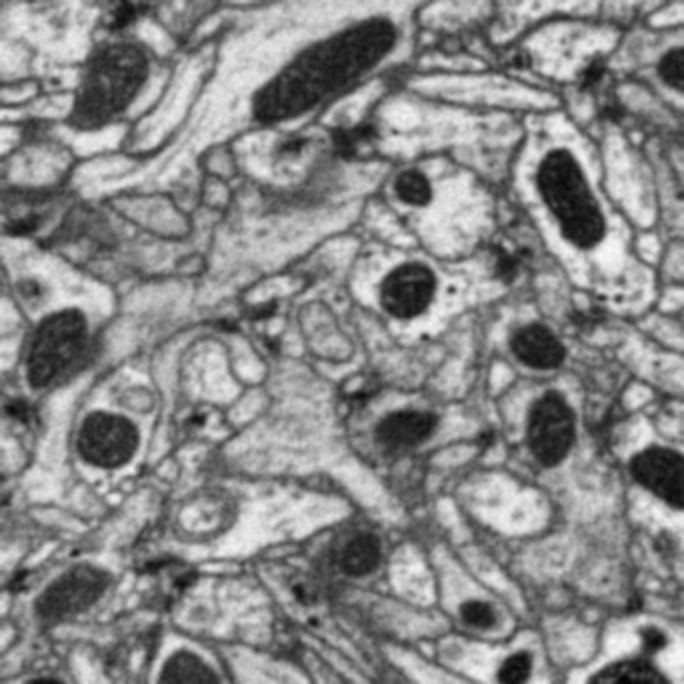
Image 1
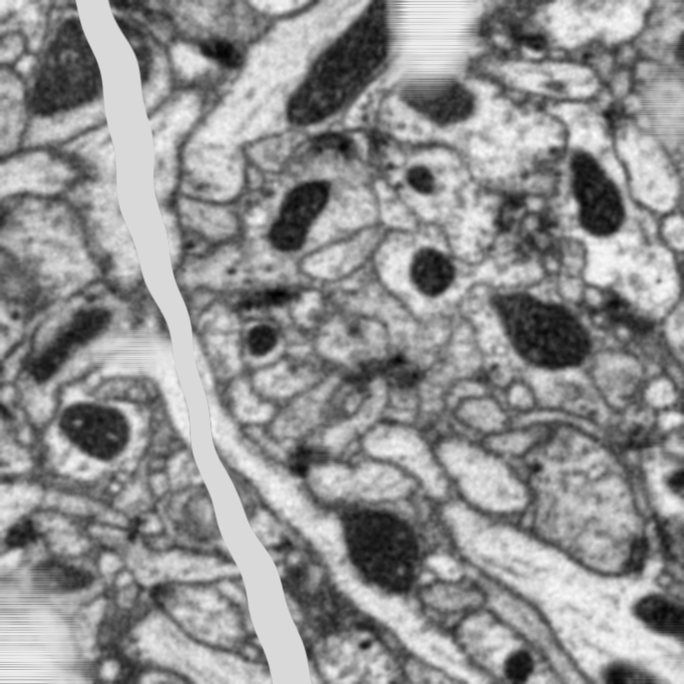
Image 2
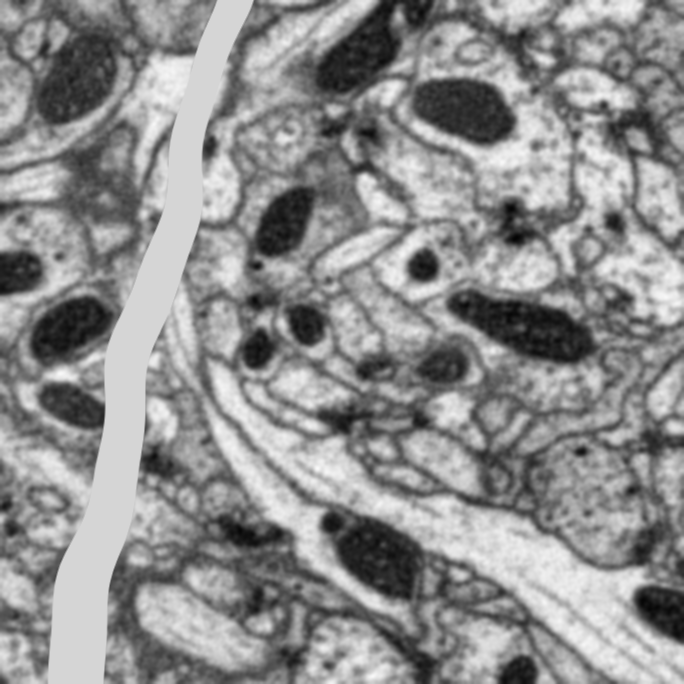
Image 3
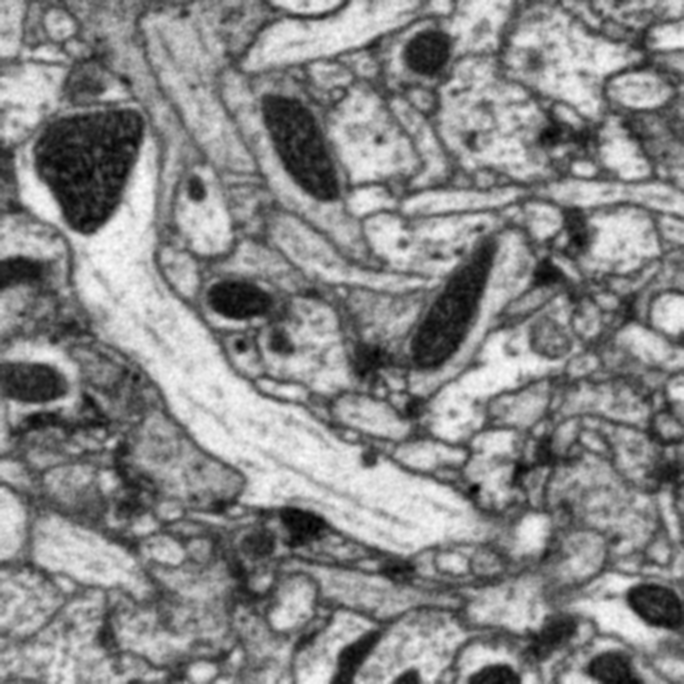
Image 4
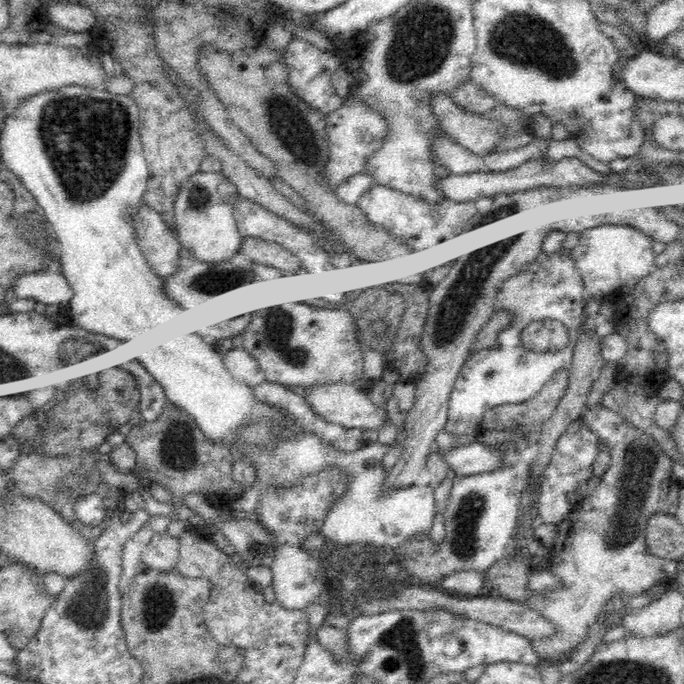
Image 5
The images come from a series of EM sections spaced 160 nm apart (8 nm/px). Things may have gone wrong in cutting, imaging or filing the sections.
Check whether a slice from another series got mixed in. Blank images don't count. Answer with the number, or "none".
none

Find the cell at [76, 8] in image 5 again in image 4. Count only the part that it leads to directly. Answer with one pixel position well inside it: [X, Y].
[59, 26]

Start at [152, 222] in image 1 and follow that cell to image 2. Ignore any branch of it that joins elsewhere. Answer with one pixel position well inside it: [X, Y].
[215, 220]

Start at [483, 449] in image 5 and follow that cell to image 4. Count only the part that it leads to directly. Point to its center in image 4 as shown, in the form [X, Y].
[424, 455]

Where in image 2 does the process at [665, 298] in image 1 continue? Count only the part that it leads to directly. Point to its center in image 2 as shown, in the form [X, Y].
[683, 330]

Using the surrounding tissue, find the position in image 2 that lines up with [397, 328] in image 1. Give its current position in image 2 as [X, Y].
[415, 325]

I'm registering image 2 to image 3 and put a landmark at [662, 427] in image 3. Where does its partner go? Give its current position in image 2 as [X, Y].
[664, 426]

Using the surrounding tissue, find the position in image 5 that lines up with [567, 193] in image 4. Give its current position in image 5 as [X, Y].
[564, 184]

